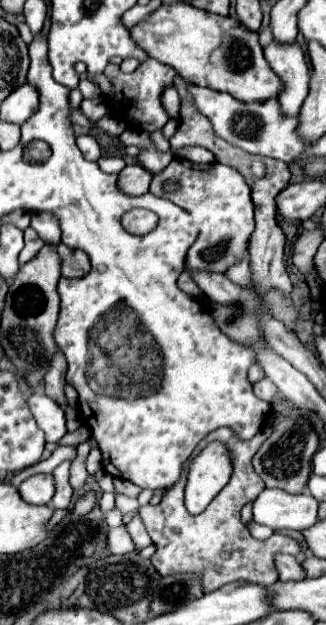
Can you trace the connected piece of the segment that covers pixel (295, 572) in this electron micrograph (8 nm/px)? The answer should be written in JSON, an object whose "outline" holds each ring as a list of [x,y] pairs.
{"outline":[[[278,554],[276,556],[276,568],[280,572],[280,580],[304,580],[306,570],[302,566],[302,562],[294,556],[288,554]]]}

